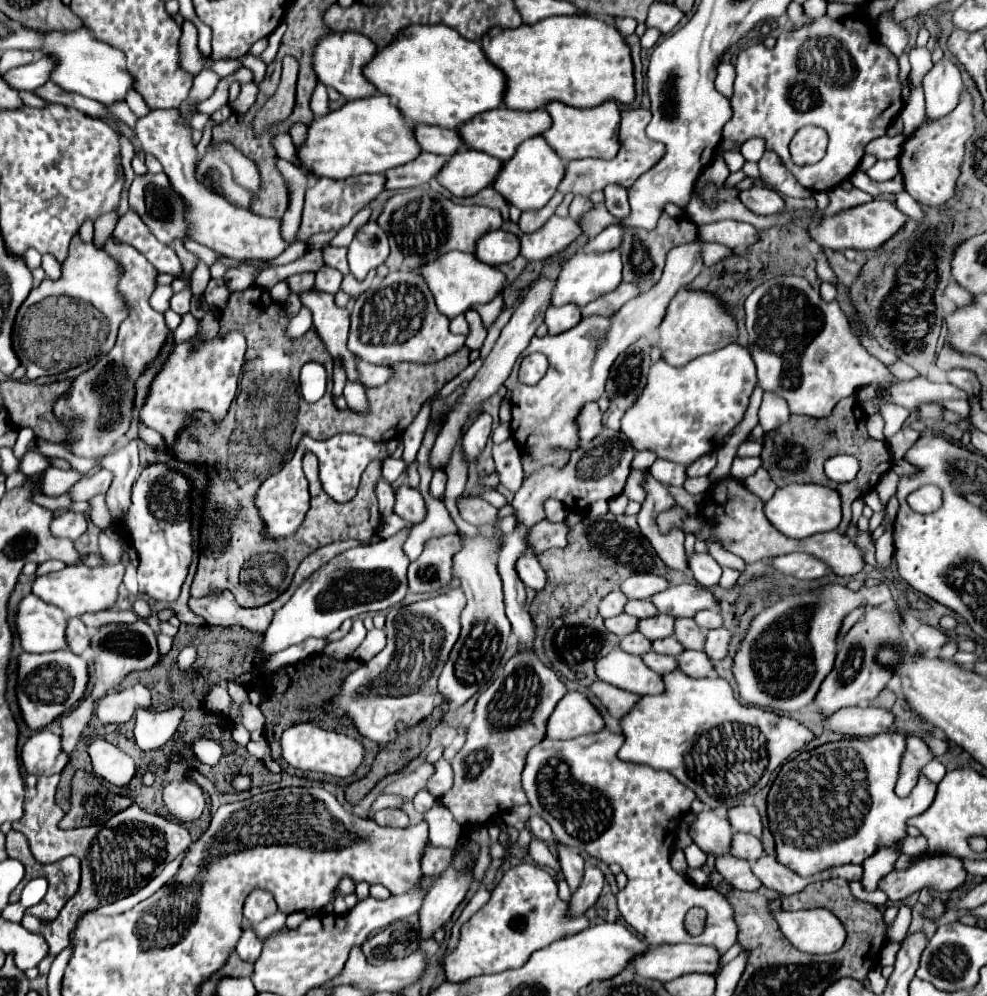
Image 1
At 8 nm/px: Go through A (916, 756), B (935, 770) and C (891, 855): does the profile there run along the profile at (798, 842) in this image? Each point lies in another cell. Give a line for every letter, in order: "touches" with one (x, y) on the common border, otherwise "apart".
A: touches (898, 774)
B: touches (928, 778)
C: touches (883, 846)

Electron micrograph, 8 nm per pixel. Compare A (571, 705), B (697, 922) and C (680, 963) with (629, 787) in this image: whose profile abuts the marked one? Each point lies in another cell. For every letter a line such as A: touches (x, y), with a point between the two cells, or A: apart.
A: touches (575, 737)
B: touches (704, 922)
C: touches (689, 943)

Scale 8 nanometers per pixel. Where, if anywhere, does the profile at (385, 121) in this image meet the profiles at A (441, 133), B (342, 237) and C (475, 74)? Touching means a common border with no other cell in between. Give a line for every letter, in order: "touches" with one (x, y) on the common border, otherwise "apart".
A: touches (417, 139)
B: apart
C: touches (396, 106)

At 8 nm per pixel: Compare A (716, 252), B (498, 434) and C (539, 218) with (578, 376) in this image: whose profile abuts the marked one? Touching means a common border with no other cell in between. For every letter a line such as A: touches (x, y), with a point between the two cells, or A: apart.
A: touches (702, 256)
B: touches (509, 429)
C: apart

